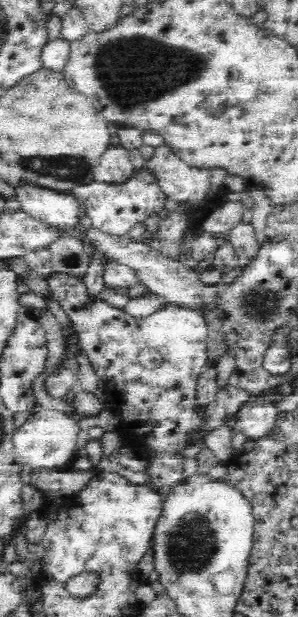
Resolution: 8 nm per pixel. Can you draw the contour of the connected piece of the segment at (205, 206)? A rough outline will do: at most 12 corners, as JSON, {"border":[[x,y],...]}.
{"border":[[166,142],[143,170],[175,208],[140,241],[180,261],[229,193],[221,167],[190,167]]}

